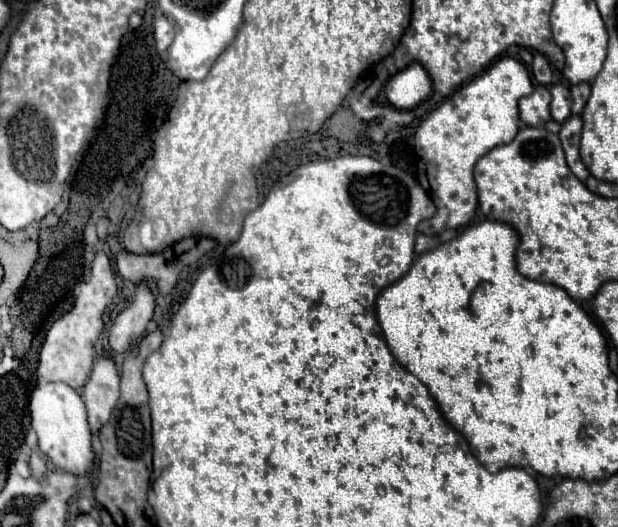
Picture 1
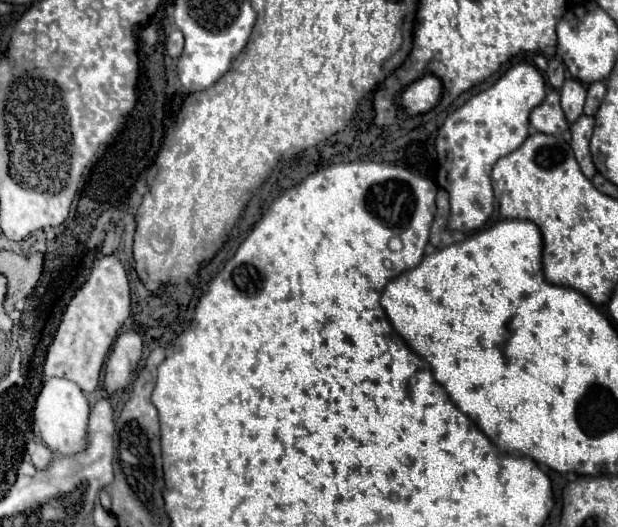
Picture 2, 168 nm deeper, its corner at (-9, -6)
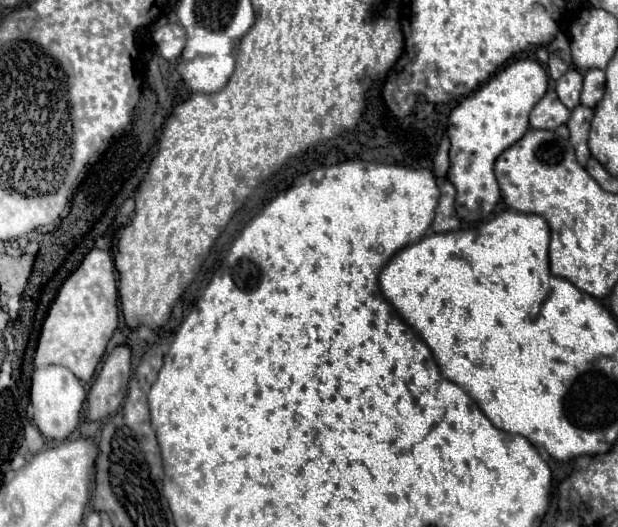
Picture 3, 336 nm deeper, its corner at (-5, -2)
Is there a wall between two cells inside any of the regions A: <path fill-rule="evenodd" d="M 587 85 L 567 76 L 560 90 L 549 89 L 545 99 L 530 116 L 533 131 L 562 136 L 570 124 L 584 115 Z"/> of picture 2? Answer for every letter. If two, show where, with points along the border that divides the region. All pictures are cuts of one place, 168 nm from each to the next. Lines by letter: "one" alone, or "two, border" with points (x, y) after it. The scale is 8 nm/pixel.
A: two, border (558, 90), (559, 103), (569, 124)

